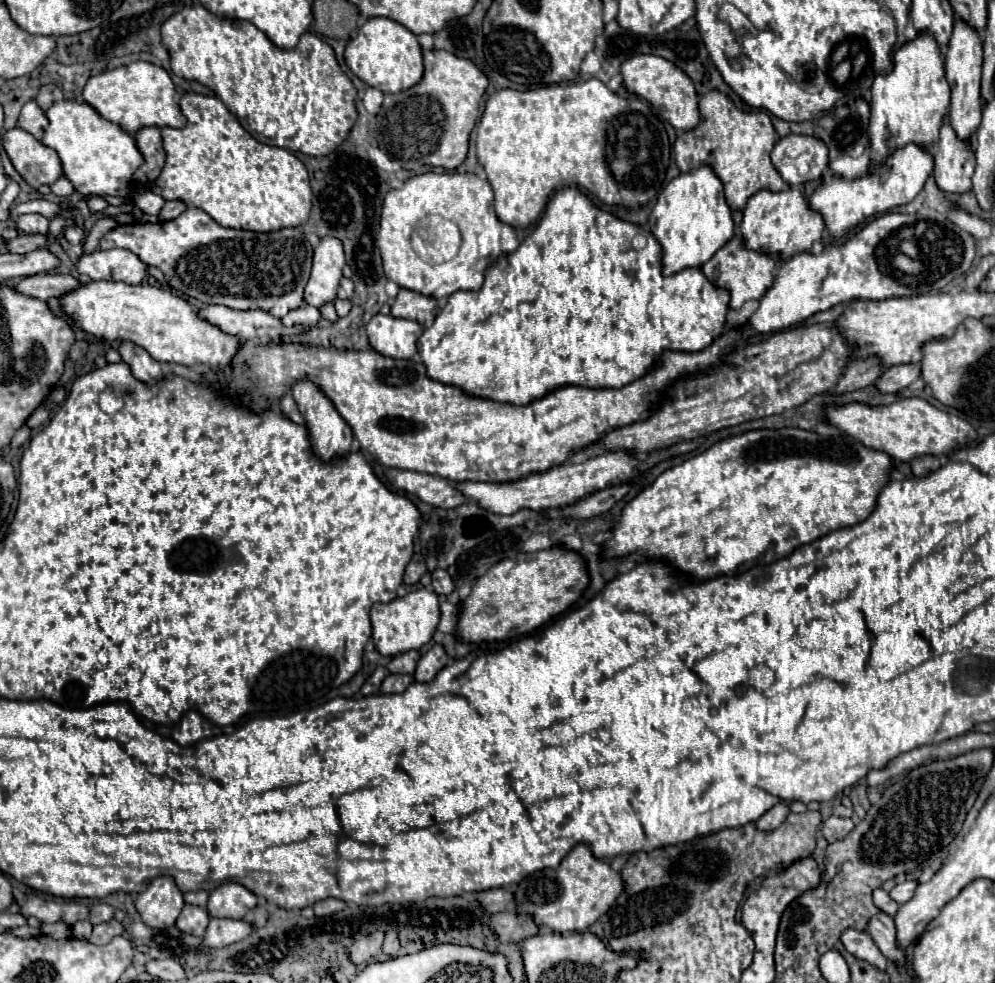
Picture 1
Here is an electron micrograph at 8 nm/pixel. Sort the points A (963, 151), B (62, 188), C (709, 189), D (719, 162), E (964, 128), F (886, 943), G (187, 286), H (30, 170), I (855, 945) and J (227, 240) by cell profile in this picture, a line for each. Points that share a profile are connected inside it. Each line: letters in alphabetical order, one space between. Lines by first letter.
A
B
C
D
E
F
G J
H
I

